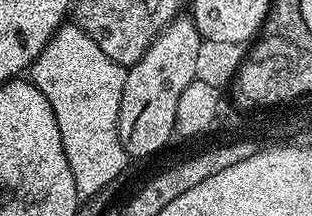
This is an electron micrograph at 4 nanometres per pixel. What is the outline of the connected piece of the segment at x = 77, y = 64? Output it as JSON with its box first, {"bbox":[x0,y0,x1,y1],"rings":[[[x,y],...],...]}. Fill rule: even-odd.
{"bbox":[31,21,129,198],"rings":[[[69,21],[56,31],[47,41],[45,48],[39,53],[31,68],[31,81],[47,97],[53,110],[55,121],[59,125],[59,133],[63,141],[64,153],[67,154],[68,165],[71,166],[72,176],[78,198],[85,198],[99,193],[99,189],[109,187],[112,179],[117,178],[129,161],[118,137],[118,113],[122,101],[123,85],[126,81],[126,68],[111,61],[107,53],[83,33],[77,24]]]}

